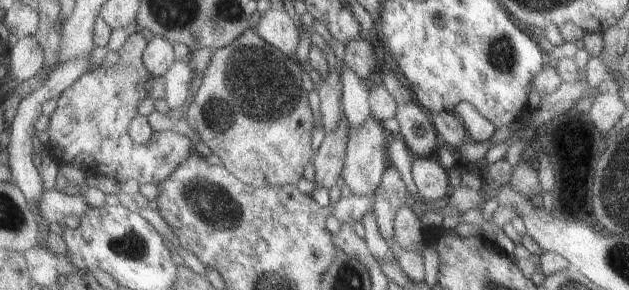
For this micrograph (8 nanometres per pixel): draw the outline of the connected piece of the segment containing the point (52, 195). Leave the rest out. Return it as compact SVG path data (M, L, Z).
M52 189L44 191L35 202L35 208L39 214L48 222L62 223L64 216L84 216L90 208L85 196L79 194L68 195L62 191Z

